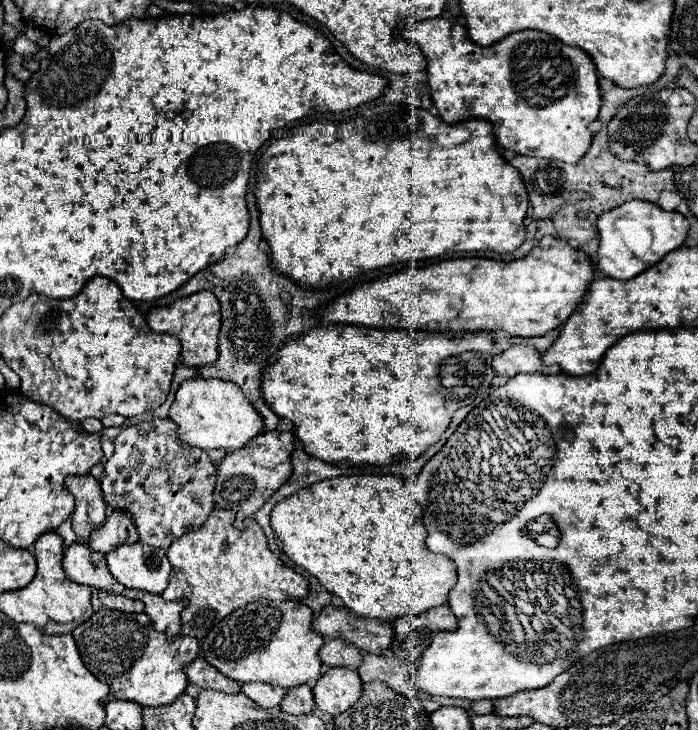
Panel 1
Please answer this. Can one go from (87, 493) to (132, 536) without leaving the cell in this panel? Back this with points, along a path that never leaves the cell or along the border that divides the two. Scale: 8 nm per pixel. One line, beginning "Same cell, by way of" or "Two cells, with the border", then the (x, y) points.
Two cells, with the border (86, 543), (89, 541), (91, 534), (96, 529), (99, 529), (101, 528), (101, 526), (103, 526), (104, 521), (108, 518), (109, 510)

